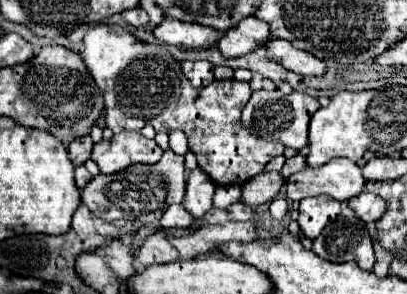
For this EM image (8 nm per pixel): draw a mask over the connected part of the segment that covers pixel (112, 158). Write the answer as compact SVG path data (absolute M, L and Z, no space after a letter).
M120 132L110 140L94 144L92 160L98 164L102 174L116 174L130 164L156 164L162 156L162 148L144 138L140 132Z

